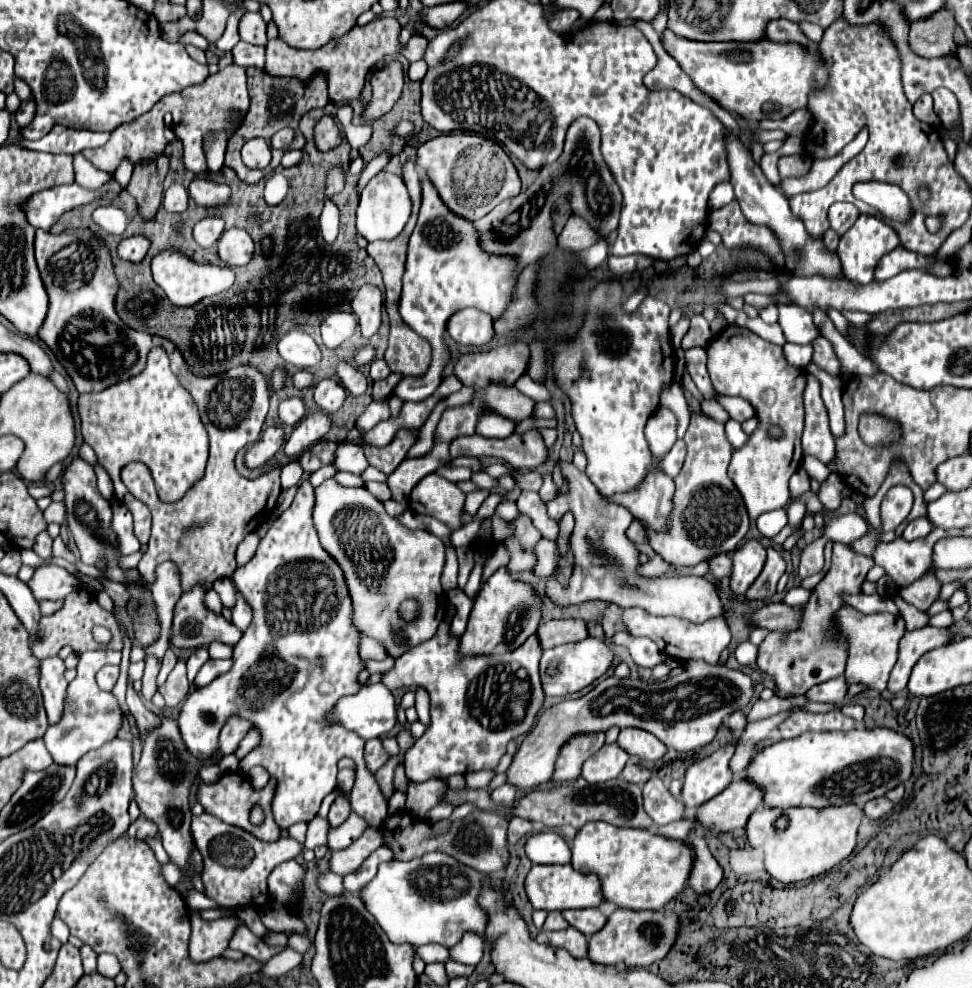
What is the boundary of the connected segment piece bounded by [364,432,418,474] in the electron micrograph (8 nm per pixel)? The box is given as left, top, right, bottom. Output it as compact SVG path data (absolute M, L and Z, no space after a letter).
M398 432L394 440L384 448L366 448L366 460L370 466L378 468L384 474L390 474L406 456L406 452L416 444L418 432Z

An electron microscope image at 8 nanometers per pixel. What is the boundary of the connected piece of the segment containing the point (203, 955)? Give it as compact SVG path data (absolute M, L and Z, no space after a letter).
M198 912L192 914L192 938L190 938L190 958L192 960L212 960L216 956L222 956L226 950L234 928L236 920L200 920Z

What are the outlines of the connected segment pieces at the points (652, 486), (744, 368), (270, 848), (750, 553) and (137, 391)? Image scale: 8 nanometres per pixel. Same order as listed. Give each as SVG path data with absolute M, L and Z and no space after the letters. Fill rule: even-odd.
M654 470L646 476L646 482L634 492L616 494L610 500L626 506L634 518L646 522L654 532L664 532L674 498L674 482L666 474Z
M726 326L710 342L710 378L714 388L724 396L742 396L756 408L760 426L750 436L746 446L734 452L728 476L740 490L748 508L750 520L760 514L784 508L790 500L788 482L798 470L803 456L801 437L804 430L803 391L806 374L786 362L782 348L770 344L742 326ZM776 426L782 430L778 438L768 436L768 430Z
M200 814L192 818L192 836L204 858L202 882L204 894L220 906L239 908L264 906L270 900L266 880L278 864L296 858L302 852L302 846L292 836L280 836L274 842L258 840L254 834L244 832L244 828L234 828L210 814Z
M750 540L742 548L738 548L732 556L732 576L730 576L730 590L734 596L744 596L750 584L758 578L764 568L766 550L760 542Z
M152 348L146 368L138 376L122 380L98 394L80 394L78 412L82 418L84 442L96 452L98 462L112 478L116 500L132 512L134 534L140 544L146 546L150 538L150 510L126 490L120 480L120 470L128 462L142 460L152 472L162 502L176 502L186 494L190 484L202 476L208 460L208 434L200 422L192 396L170 370L166 352L162 348Z

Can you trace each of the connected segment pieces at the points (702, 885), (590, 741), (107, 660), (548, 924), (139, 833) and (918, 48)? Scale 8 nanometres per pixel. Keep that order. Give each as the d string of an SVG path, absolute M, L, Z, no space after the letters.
M692 832L688 836L688 842L694 846L694 852L696 852L696 862L694 862L688 884L696 894L708 894L722 882L724 872L722 872L720 864L714 860L714 856L710 854L704 838L698 838Z
M594 732L594 736L572 736L558 754L558 760L554 764L554 776L550 778L552 784L576 780L582 772L584 760L588 760L592 754L596 754L606 742L604 732Z
M96 650L96 652L84 652L78 662L78 674L68 684L66 690L66 704L64 714L58 724L48 726L44 734L44 744L48 752L52 754L54 762L58 764L76 764L80 756L84 756L88 750L100 748L104 742L112 740L120 728L122 722L122 710L116 704L116 698L112 692L104 692L96 684L96 674L106 664L120 664L120 652L114 650Z
M550 912L544 926L542 926L542 930L564 930L564 928L568 928L568 924L560 912Z
M138 818L136 822L130 824L128 828L128 836L136 838L136 840L148 840L148 838L156 838L158 836L158 828L152 820L148 818Z
M946 6L942 12L934 12L934 16L910 24L910 48L924 58L956 52L956 42L952 38L954 28L954 12Z

